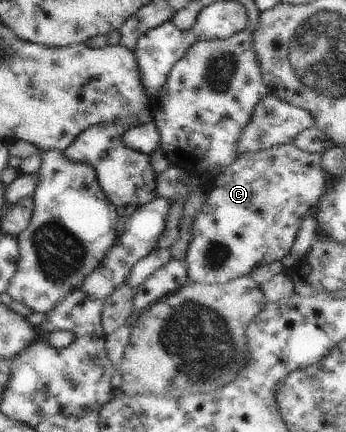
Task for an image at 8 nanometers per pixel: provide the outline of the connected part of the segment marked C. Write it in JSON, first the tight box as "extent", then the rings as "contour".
{"extent":[185,142,328,284],"contour":[[[292,142],[258,152],[245,152],[207,187],[207,199],[191,230],[192,240],[185,261],[189,282],[226,284],[248,276],[258,267],[284,260],[292,250],[302,223],[324,193],[328,174],[321,165],[323,155],[300,150]]]}

